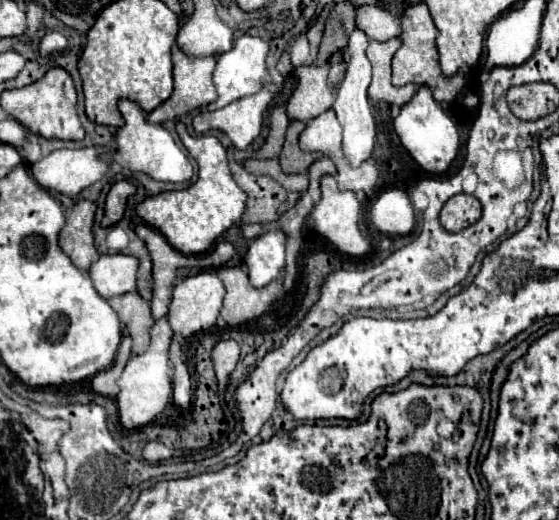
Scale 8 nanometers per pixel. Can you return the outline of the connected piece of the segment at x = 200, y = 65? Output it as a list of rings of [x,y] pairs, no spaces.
[[[178,46],[172,48],[172,62],[174,62],[174,92],[172,96],[160,104],[152,114],[148,114],[148,120],[152,124],[162,124],[166,120],[174,120],[182,114],[188,114],[196,108],[208,106],[210,102],[214,102],[216,96],[216,88],[212,84],[212,72],[216,68],[216,58],[214,56],[206,56],[206,58],[194,58],[194,56],[186,56]]]

